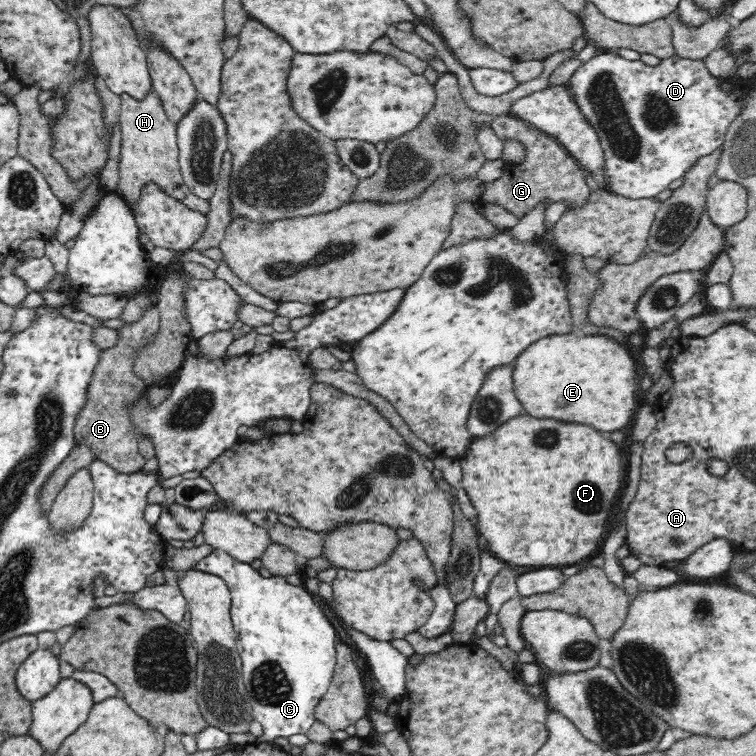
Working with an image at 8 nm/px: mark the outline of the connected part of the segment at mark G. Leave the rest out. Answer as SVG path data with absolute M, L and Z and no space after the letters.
M512 114L496 116L490 127L501 141L513 140L520 144L524 154L519 163L508 165L498 180L484 183L484 190L476 202L502 207L518 221L539 207L547 209L557 202L564 203L566 210L572 209L572 211L587 206L591 190L586 184L584 169L558 139L546 135L532 124Z

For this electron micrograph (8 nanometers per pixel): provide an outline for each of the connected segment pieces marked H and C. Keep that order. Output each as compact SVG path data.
M150 92L142 102L122 94L120 110L121 149L119 157L119 178L117 193L130 210L136 209L148 185L156 185L178 201L184 201L189 194L184 183L179 163L179 150L176 138L176 124L165 113L160 97Z
M218 549L214 550L210 556L206 556L204 560L200 560L200 562L194 566L194 569L196 567L198 567L198 569L204 569L204 571L214 573L220 577L224 577L224 580L228 581L228 585L230 585L230 591L232 591L232 608L230 608L230 615L232 615L233 629L237 634L237 648L243 663L243 682L245 683L245 688L247 694L249 695L248 703L251 706L251 716L254 721L258 721L262 727L264 727L264 735L262 737L258 737L257 742L266 741L267 743L273 743L273 740L276 737L289 738L290 736L294 736L294 734L304 734L308 732L310 728L312 728L312 725L316 722L315 708L327 694L335 672L335 666L337 664L336 636L338 636L338 634L336 633L336 628L328 619L328 616L324 614L322 606L316 603L312 593L304 586L298 587L292 585L288 583L285 578L278 576L264 578L260 575L259 571L256 571L252 567L252 565L244 562L238 562L227 552Z

